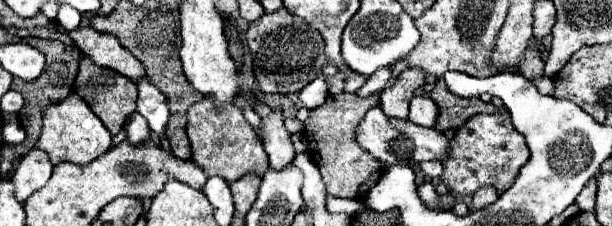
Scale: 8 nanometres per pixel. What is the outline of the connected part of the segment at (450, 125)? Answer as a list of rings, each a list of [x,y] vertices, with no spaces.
[[[443,79],[435,81],[435,89],[429,93],[429,97],[437,103],[439,107],[439,117],[435,123],[435,129],[439,131],[449,131],[461,127],[469,117],[479,115],[479,113],[499,113],[491,103],[483,103],[479,97],[459,97],[453,95]]]

